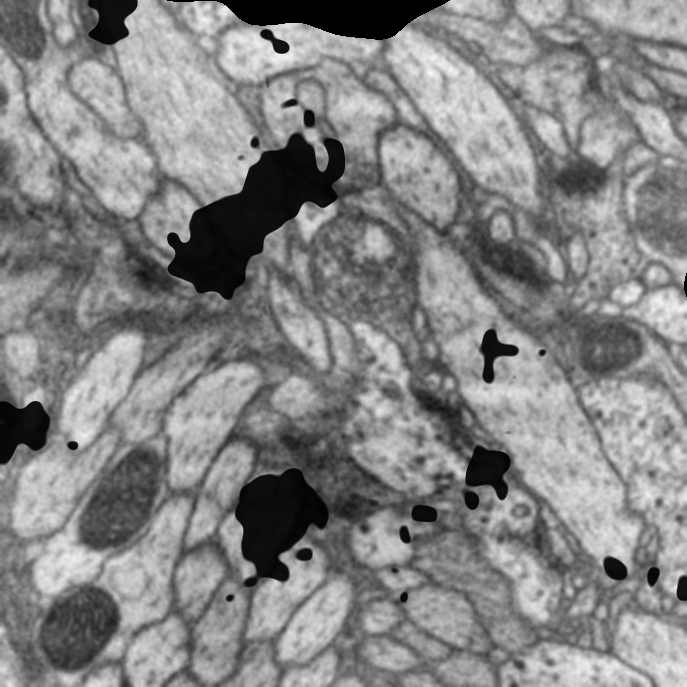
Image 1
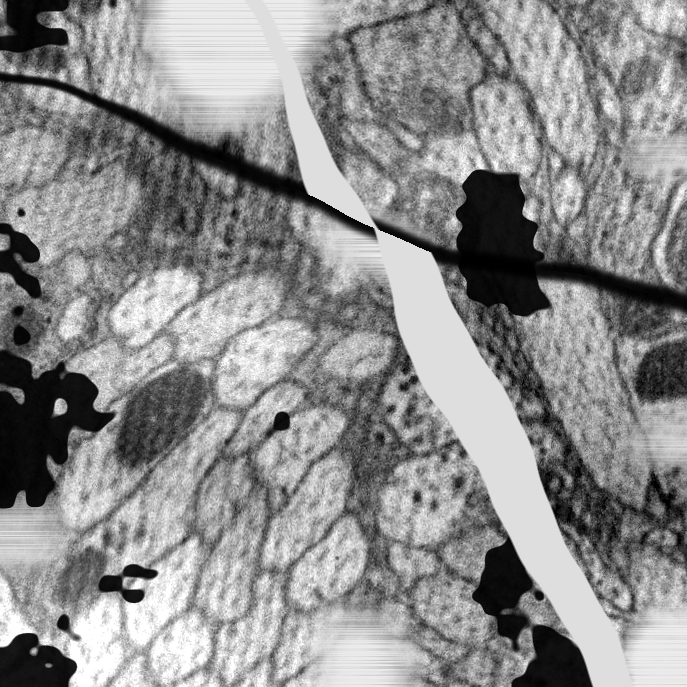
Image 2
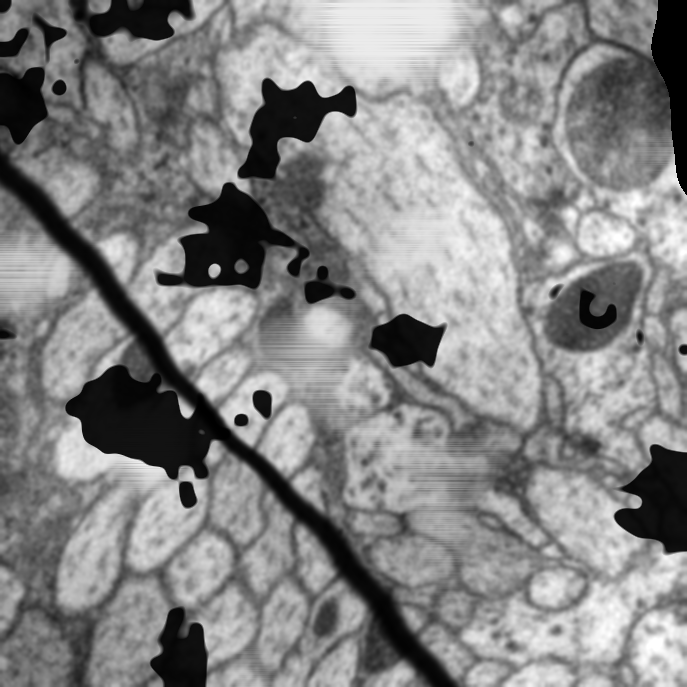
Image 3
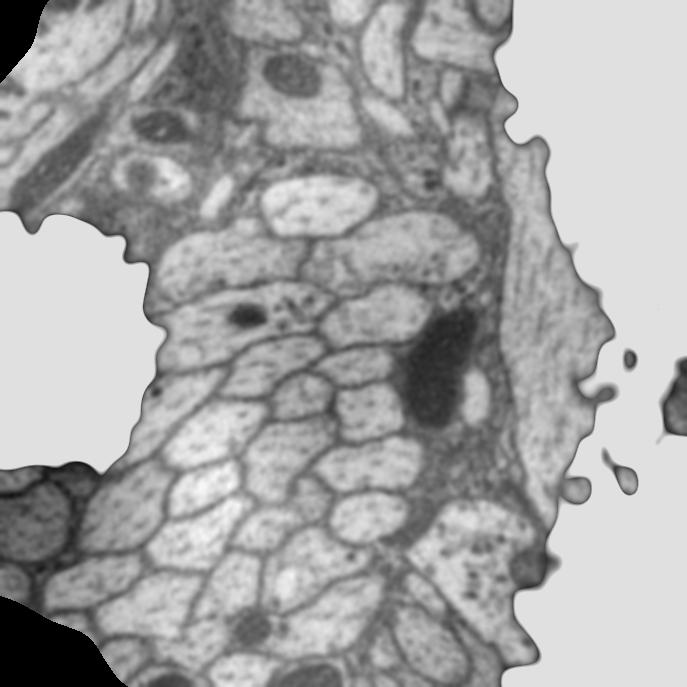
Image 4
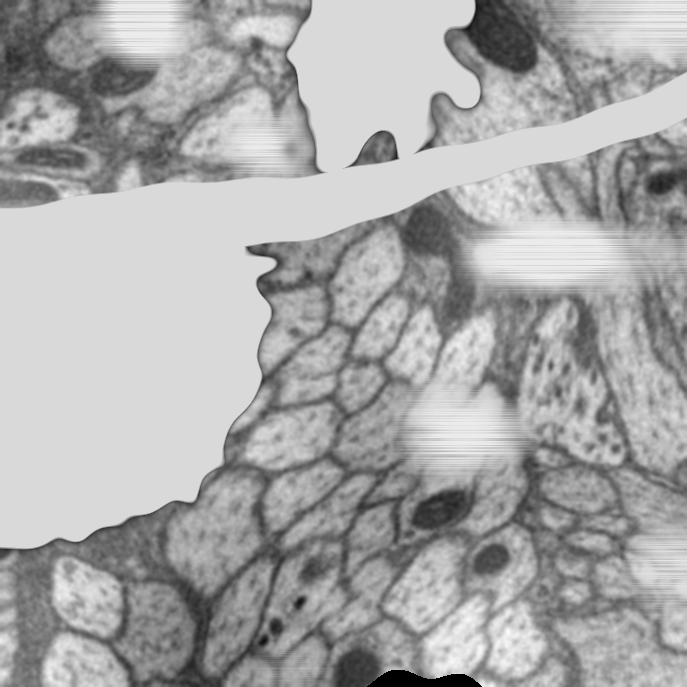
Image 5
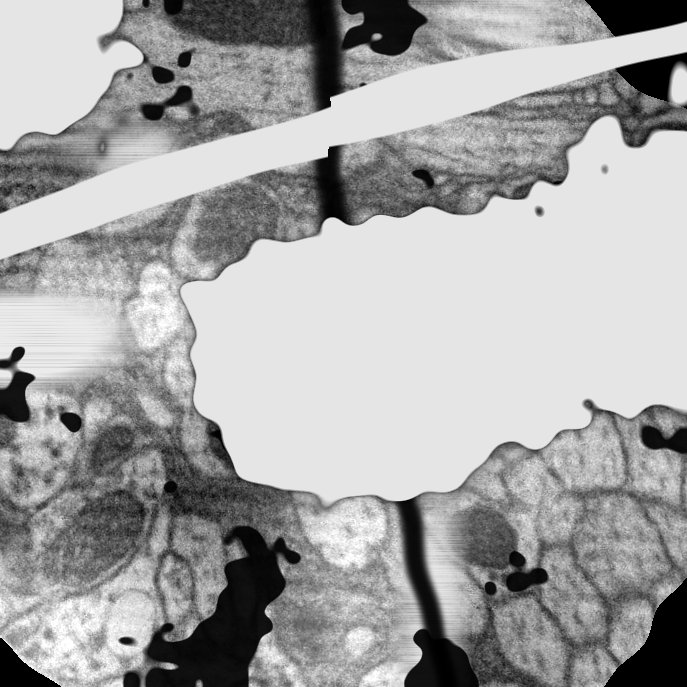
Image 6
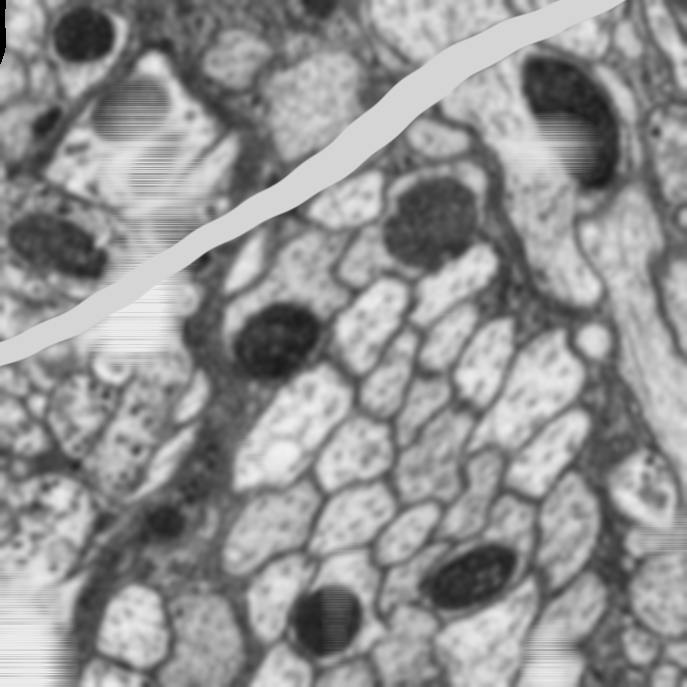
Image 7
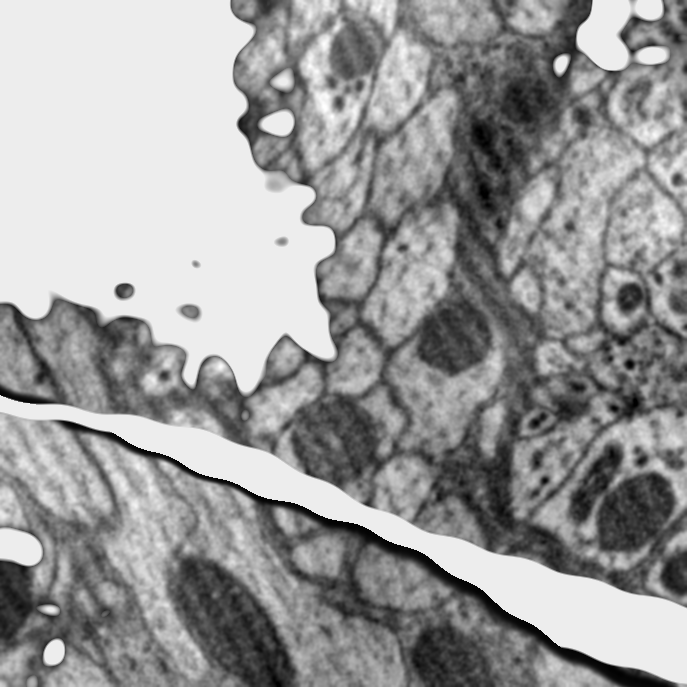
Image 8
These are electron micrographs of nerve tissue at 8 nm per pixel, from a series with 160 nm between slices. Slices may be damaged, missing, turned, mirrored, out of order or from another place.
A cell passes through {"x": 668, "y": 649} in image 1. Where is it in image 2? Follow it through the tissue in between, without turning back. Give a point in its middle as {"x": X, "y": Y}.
{"x": 676, "y": 602}

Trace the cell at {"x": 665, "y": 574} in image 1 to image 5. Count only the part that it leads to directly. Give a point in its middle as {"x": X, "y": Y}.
{"x": 660, "y": 198}

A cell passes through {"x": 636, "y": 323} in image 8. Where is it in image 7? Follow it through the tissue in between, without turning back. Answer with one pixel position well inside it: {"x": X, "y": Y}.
{"x": 113, "y": 366}

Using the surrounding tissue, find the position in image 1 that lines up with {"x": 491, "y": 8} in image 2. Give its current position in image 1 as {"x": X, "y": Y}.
{"x": 381, "y": 44}

